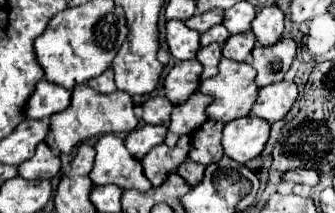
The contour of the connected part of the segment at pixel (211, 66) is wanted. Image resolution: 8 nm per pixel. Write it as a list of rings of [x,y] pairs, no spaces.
[[[210,44],[210,46],[206,46],[206,48],[200,48],[200,52],[198,52],[196,58],[198,58],[198,60],[202,62],[202,66],[204,66],[202,80],[212,78],[212,76],[216,76],[216,72],[218,72],[218,62],[220,62],[220,58],[222,58],[222,46]]]

